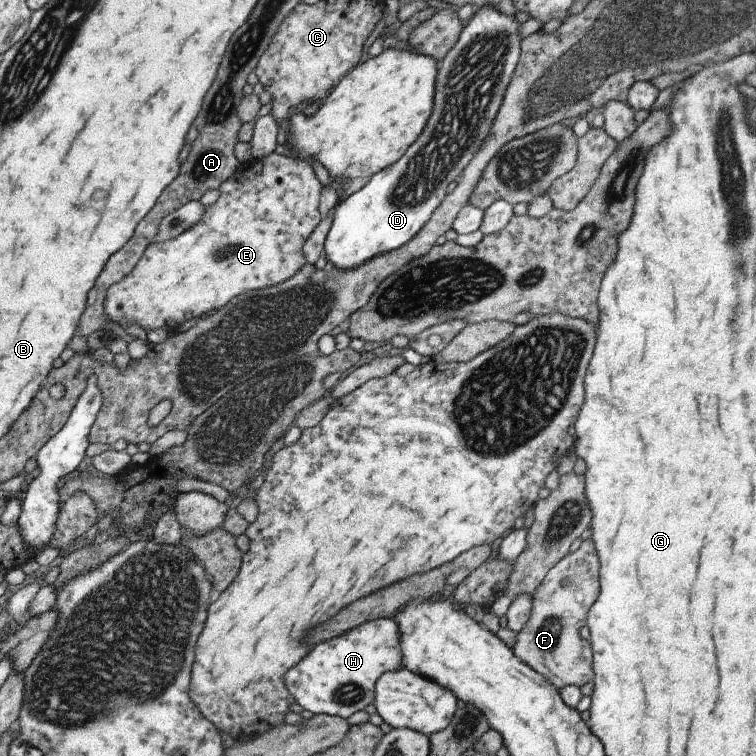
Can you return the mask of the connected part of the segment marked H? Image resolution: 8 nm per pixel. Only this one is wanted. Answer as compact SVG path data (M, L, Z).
M392 618L360 624L345 634L317 644L305 660L285 674L285 686L295 702L314 715L347 718L374 699L374 684L384 672L403 668L400 628Z

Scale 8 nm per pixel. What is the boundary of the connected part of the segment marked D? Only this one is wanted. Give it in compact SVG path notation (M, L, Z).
M491 3L474 9L469 20L462 25L457 41L436 64L432 109L425 126L413 144L407 148L397 162L370 176L367 183L345 200L338 201L333 210L333 221L324 239L327 263L338 269L352 269L381 254L405 244L419 232L431 213L444 199L445 188L452 180L457 180L467 163L480 147L489 127L501 106L501 101L516 67L520 53L519 26L514 15L508 15Z

